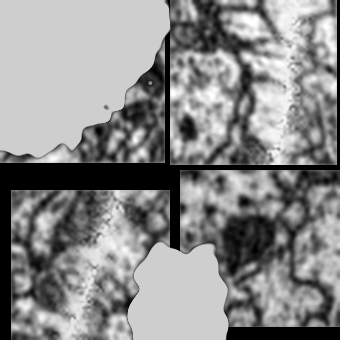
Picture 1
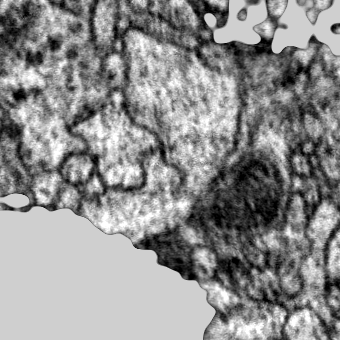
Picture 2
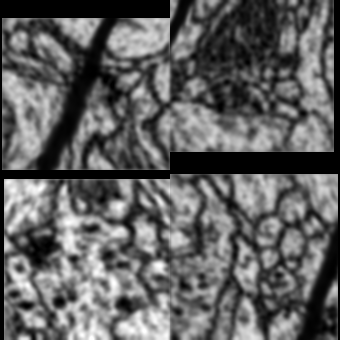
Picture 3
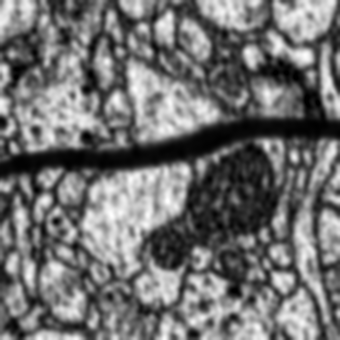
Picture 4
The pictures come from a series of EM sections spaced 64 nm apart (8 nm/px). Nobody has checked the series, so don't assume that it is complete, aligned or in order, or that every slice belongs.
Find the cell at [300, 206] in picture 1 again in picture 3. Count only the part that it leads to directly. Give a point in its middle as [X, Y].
[158, 274]

